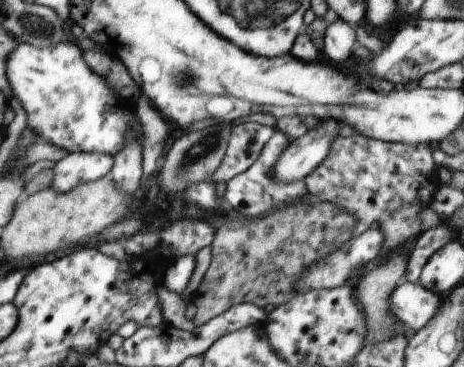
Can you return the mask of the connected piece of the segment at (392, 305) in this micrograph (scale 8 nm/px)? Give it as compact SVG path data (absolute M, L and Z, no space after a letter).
M403 280L389 296L389 310L407 328L416 332L439 312L443 297L423 288L419 282L413 284Z

